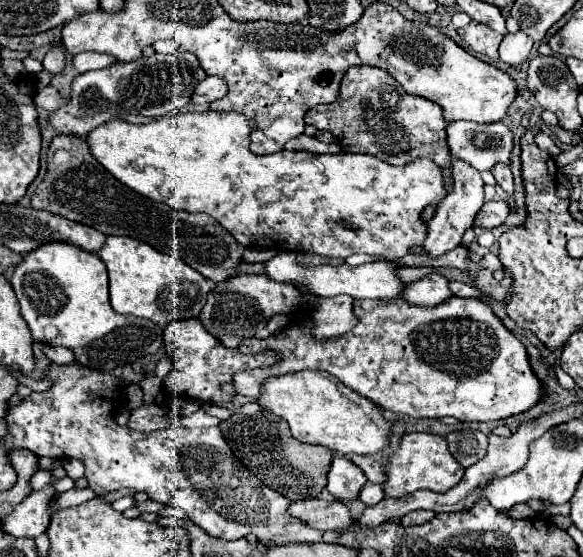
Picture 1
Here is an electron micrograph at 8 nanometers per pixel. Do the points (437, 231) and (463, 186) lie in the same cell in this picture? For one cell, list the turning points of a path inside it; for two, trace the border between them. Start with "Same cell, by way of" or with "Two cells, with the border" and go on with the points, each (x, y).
Same cell, by way of (437, 229)

